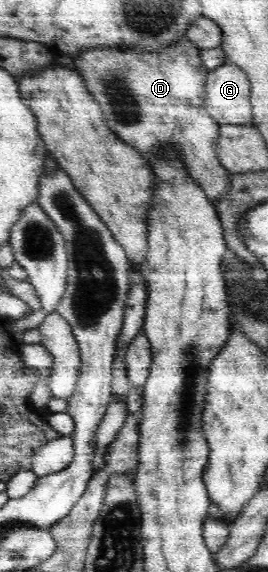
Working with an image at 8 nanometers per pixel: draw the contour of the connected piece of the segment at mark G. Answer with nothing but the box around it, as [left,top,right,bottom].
[204,62,252,125]

